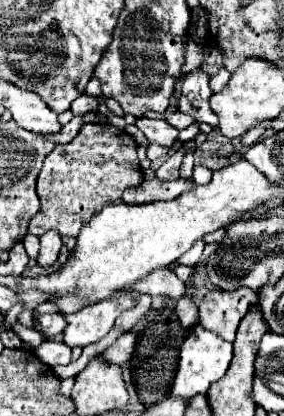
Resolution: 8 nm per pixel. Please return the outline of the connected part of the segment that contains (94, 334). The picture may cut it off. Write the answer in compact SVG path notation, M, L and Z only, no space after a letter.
M118 295L116 299L98 301L88 307L82 307L80 311L74 311L72 315L64 315L68 323L62 331L64 343L74 349L100 341L112 329L116 317L128 307L134 307L134 303L136 301L132 297Z

